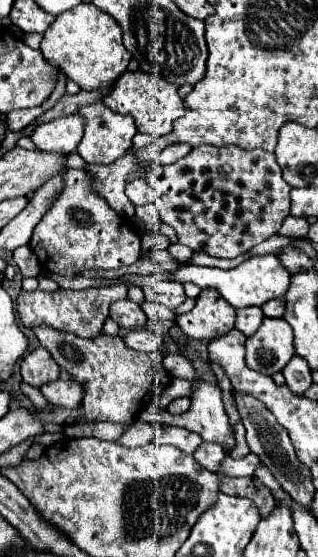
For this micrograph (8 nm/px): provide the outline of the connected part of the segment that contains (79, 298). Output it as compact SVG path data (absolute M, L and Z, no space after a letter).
M124 283L110 285L110 287L90 287L82 291L64 291L64 289L58 289L54 293L22 291L18 297L18 313L22 323L30 329L44 323L58 331L68 331L84 339L94 339L101 334L104 322L109 318L110 303L124 299L126 295L128 295L128 287Z

